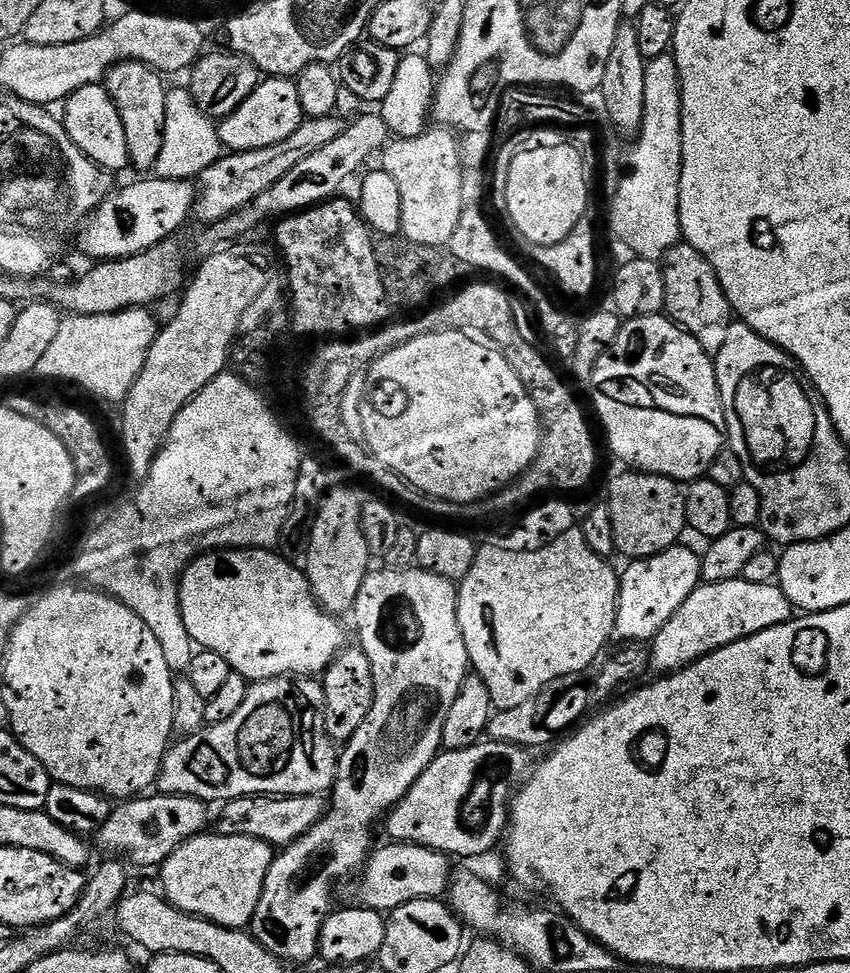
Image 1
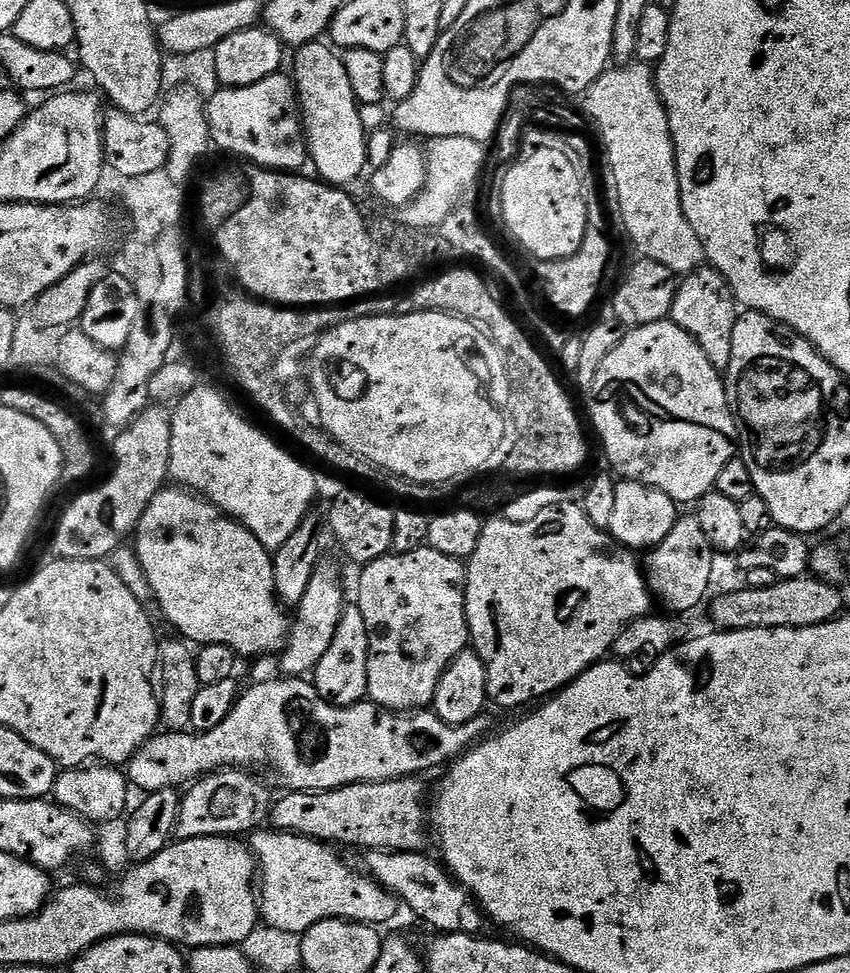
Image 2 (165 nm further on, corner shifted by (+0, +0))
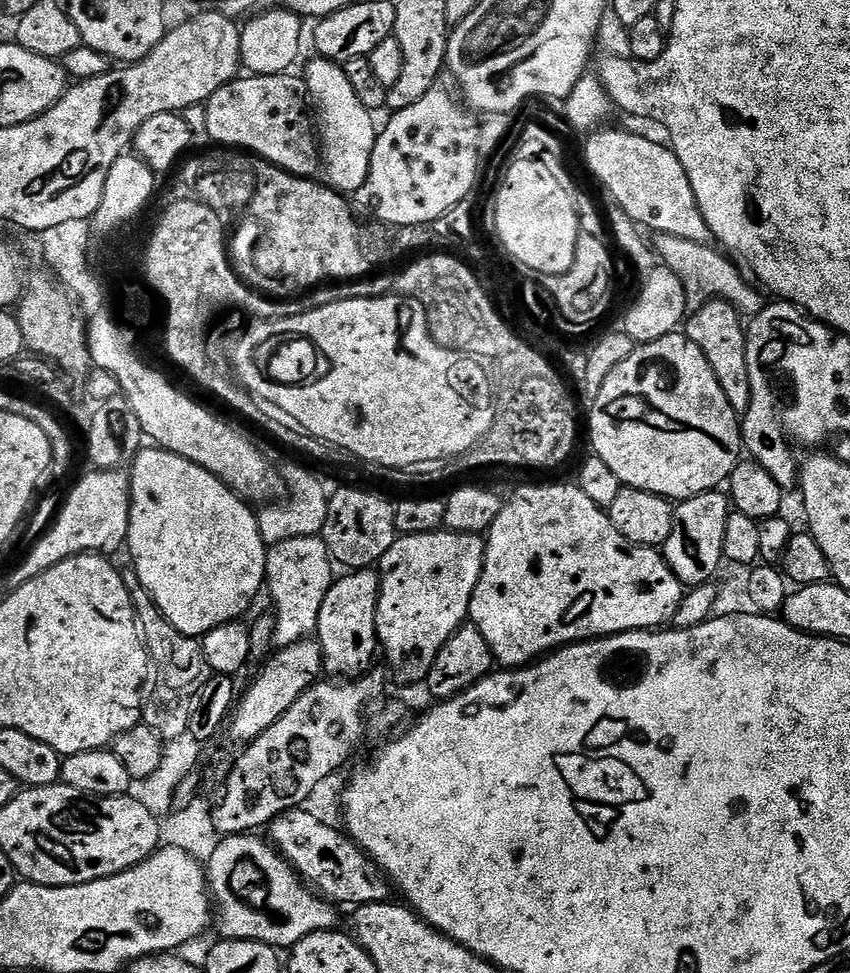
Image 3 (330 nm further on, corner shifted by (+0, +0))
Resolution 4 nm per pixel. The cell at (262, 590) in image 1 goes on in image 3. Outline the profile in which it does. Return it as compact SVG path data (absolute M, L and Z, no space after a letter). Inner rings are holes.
M155 446L141 447L131 461L130 467L130 487L132 490L132 501L130 502L130 522L128 523L128 542L126 552L129 552L130 563L135 568L142 586L154 598L158 610L164 617L172 623L182 634L202 638L210 630L222 626L231 620L240 620L243 612L251 606L259 594L260 588L265 587L265 576L267 574L267 554L269 545L264 543L260 533L260 522L255 511L251 512L249 505L241 497L237 496L232 489L226 487L224 483L214 474L210 474L202 466L182 458L178 454L168 452L165 448Z

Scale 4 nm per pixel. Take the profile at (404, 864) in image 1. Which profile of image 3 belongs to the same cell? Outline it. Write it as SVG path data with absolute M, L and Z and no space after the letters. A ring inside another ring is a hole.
M256 834L225 836L206 862L208 890L214 905L214 928L221 932L219 935L226 940L257 940L277 950L291 950L310 934L335 929L337 909L301 880L267 839L258 837Z

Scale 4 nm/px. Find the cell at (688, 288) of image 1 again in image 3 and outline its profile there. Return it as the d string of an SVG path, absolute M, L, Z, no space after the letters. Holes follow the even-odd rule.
M712 300L687 317L686 335L706 354L706 362L710 362L710 370L714 370L714 378L718 378L718 386L722 386L732 409L738 414L745 412L750 406L750 374L746 370L746 328L741 313L727 300Z

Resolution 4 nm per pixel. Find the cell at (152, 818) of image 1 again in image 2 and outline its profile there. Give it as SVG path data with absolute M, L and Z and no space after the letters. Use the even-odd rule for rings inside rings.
M221 770L199 777L187 789L189 792L183 793L175 839L193 840L203 836L236 838L244 834L240 832L251 833L259 829L263 825L260 823L269 819L274 807L274 795L256 776L259 775L248 770Z

